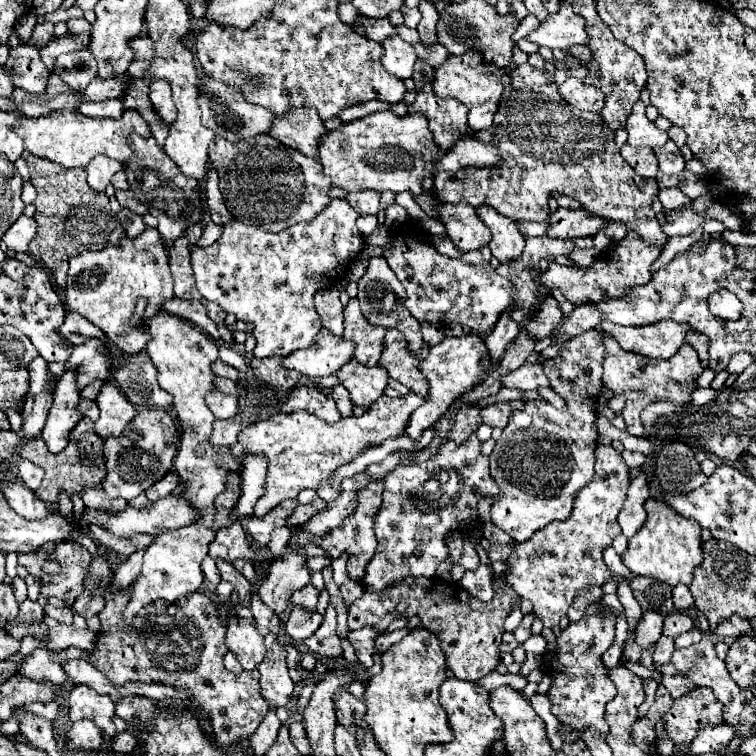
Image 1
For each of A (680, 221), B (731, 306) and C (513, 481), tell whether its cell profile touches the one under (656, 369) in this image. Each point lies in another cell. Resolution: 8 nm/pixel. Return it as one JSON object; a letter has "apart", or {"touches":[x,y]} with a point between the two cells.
{"A":"apart","B":"apart","C":{"touches":[603,360]}}

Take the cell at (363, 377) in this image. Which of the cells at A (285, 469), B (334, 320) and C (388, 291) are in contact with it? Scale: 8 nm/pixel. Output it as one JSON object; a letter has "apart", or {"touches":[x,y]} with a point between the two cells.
{"A":{"touches":[375,401]},"B":"apart","C":"apart"}

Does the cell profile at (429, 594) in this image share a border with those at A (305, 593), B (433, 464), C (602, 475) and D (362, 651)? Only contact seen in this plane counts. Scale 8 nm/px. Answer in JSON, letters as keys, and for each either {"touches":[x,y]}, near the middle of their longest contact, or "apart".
{"A":"apart","B":{"touches":[399,582]},"C":{"touches":[511,586]},"D":{"touches":[364,627]}}

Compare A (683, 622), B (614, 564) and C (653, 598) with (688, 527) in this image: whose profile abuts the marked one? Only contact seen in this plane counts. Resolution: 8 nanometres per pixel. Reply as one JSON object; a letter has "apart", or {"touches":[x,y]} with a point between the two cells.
{"A":"apart","B":{"touches":[625,566]},"C":{"touches":[654,578]}}

